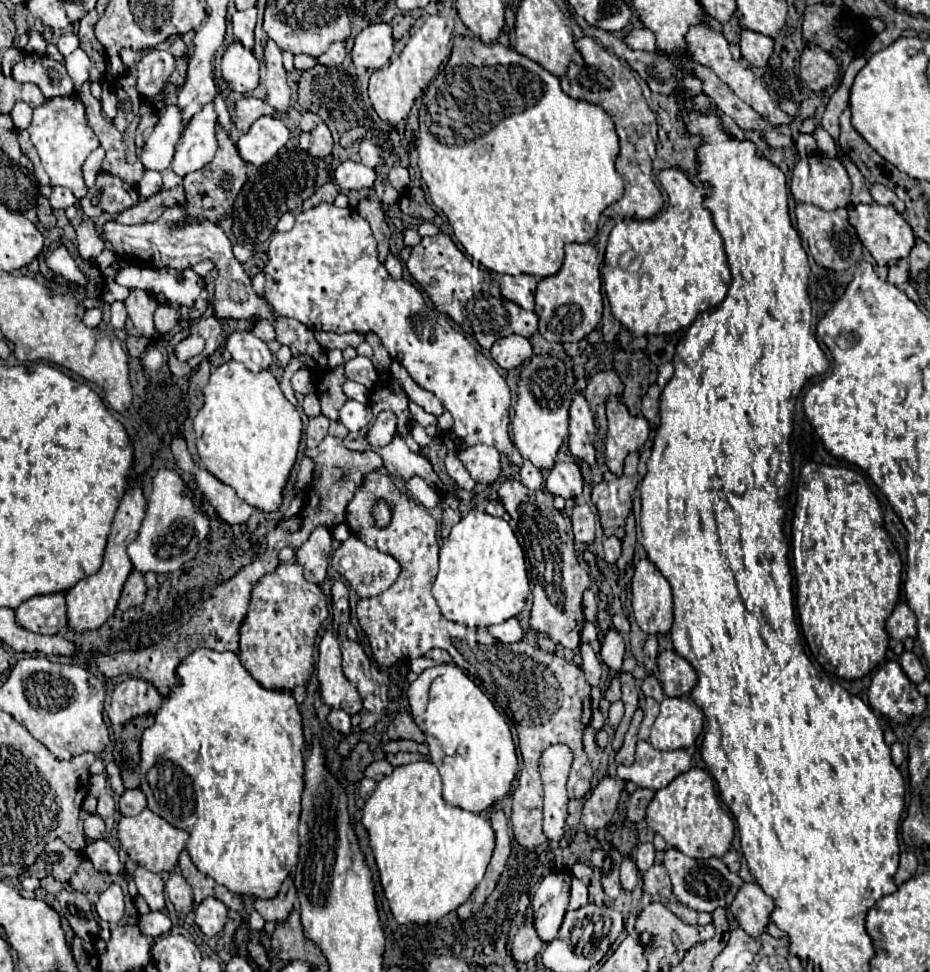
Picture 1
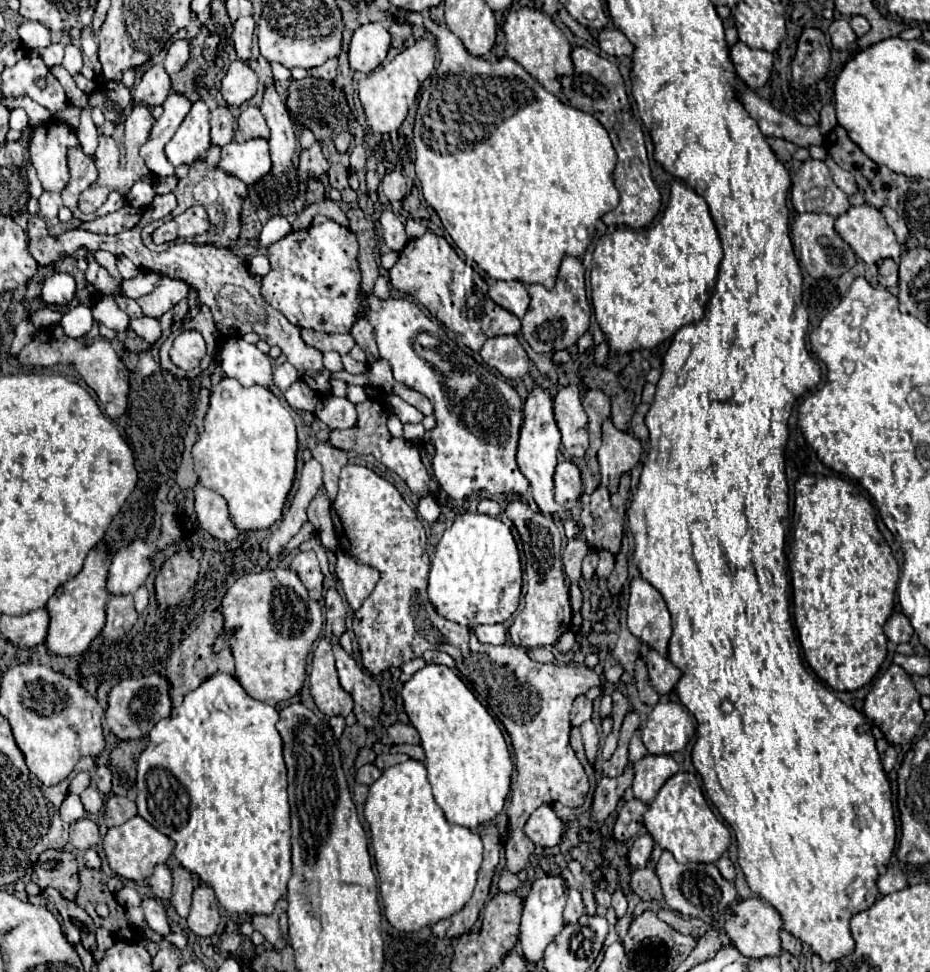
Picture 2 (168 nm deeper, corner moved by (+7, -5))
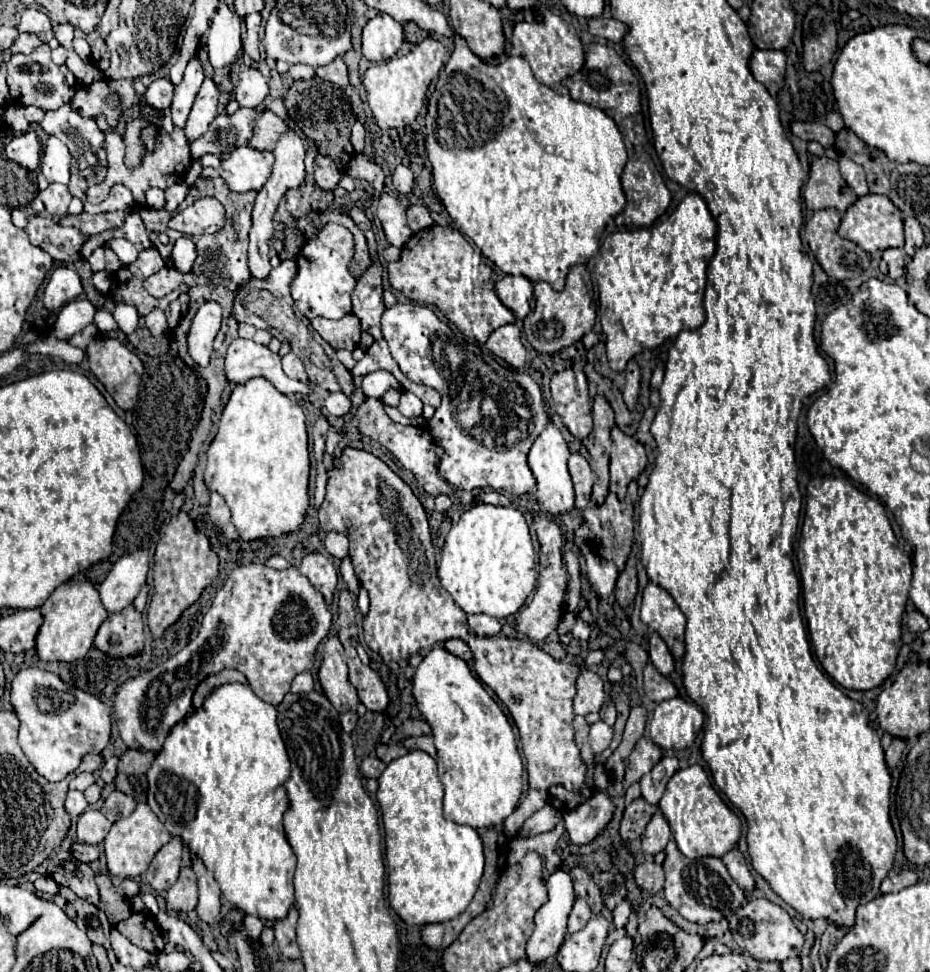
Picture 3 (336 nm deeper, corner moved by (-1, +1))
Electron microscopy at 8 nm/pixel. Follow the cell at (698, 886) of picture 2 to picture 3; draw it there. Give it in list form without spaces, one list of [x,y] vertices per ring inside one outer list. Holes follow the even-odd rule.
[[[671,839],[665,847],[665,899],[667,903],[677,909],[685,919],[693,923],[709,923],[717,921],[721,917],[727,917],[731,911],[735,911],[745,901],[745,893],[739,889],[739,885],[733,881],[733,877],[727,873],[727,867],[719,857],[701,857],[701,859],[687,859],[683,853],[679,853],[675,841]]]

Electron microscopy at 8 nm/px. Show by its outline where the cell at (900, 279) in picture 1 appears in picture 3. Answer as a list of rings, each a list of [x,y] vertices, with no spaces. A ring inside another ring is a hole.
[[[885,249],[881,271],[891,279],[899,279],[905,271],[905,251],[903,249]]]

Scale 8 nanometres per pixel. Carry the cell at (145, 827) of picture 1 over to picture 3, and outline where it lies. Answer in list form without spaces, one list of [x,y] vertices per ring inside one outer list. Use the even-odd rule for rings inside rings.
[[[139,803],[137,809],[127,817],[113,823],[111,831],[105,837],[105,855],[107,855],[107,867],[111,875],[117,875],[121,879],[125,877],[139,877],[147,871],[147,865],[151,863],[151,857],[171,841],[169,831],[165,825],[155,817],[155,813],[149,809],[147,803]]]

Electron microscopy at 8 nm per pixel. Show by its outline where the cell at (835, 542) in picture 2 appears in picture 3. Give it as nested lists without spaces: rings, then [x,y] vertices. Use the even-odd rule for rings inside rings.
[[[845,477],[811,479],[797,551],[810,642],[823,669],[845,689],[867,691],[895,669],[912,561],[899,547],[881,501]]]

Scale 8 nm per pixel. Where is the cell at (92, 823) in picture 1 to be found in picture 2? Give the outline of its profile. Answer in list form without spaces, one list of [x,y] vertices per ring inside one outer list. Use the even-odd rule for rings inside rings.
[[[79,819],[71,831],[71,843],[75,849],[91,849],[99,841],[99,829],[91,819]]]

